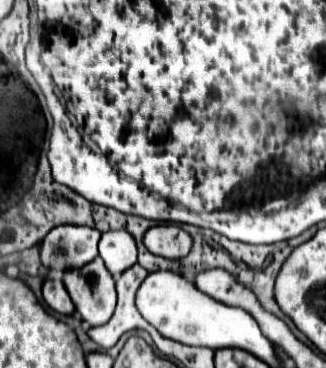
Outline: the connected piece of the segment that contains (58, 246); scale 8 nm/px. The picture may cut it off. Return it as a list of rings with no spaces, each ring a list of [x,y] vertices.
[[[58,225],[42,241],[42,263],[48,269],[78,269],[98,255],[100,231],[78,225]]]

